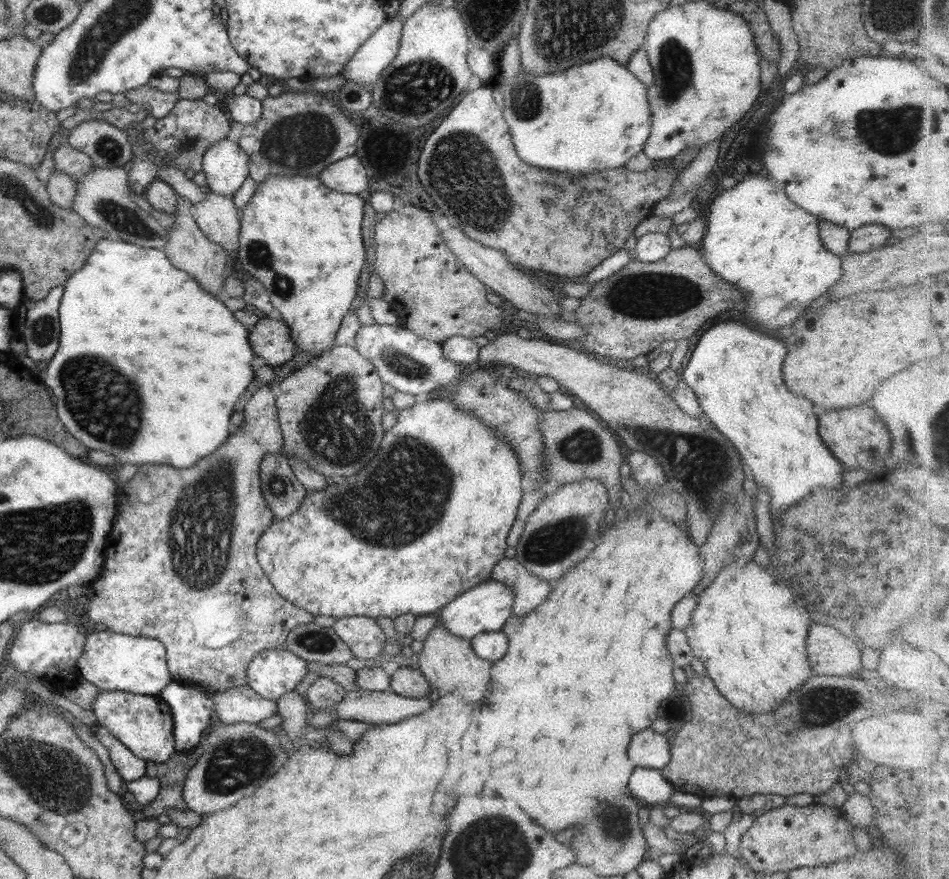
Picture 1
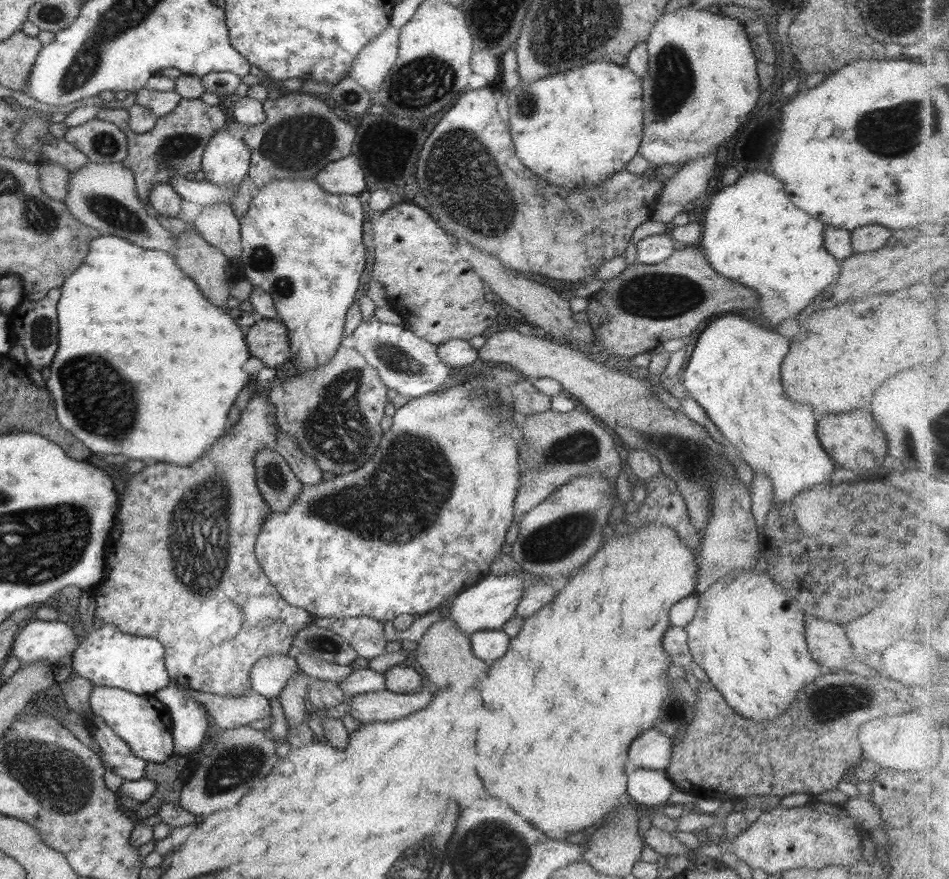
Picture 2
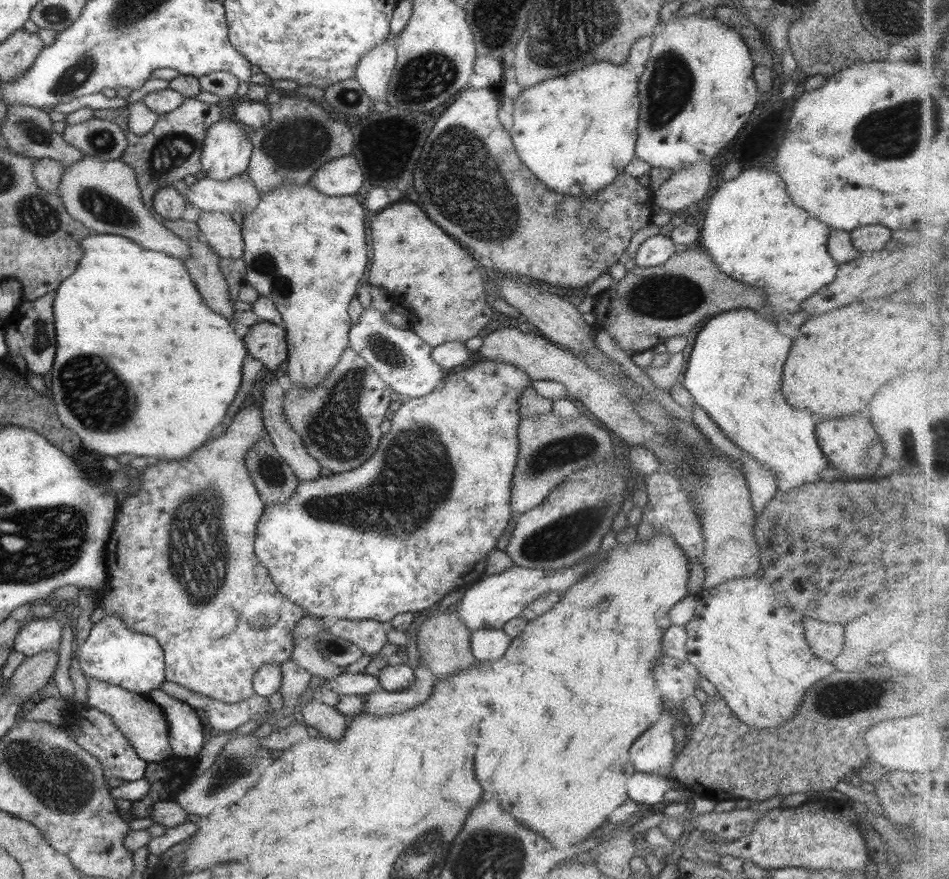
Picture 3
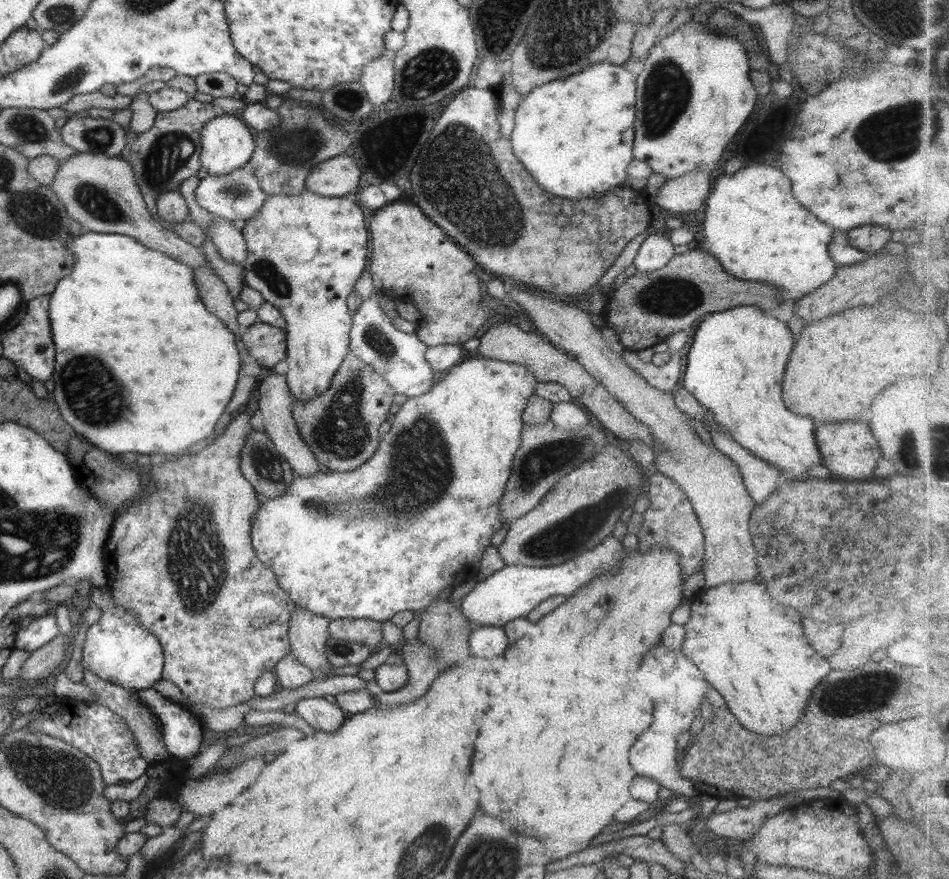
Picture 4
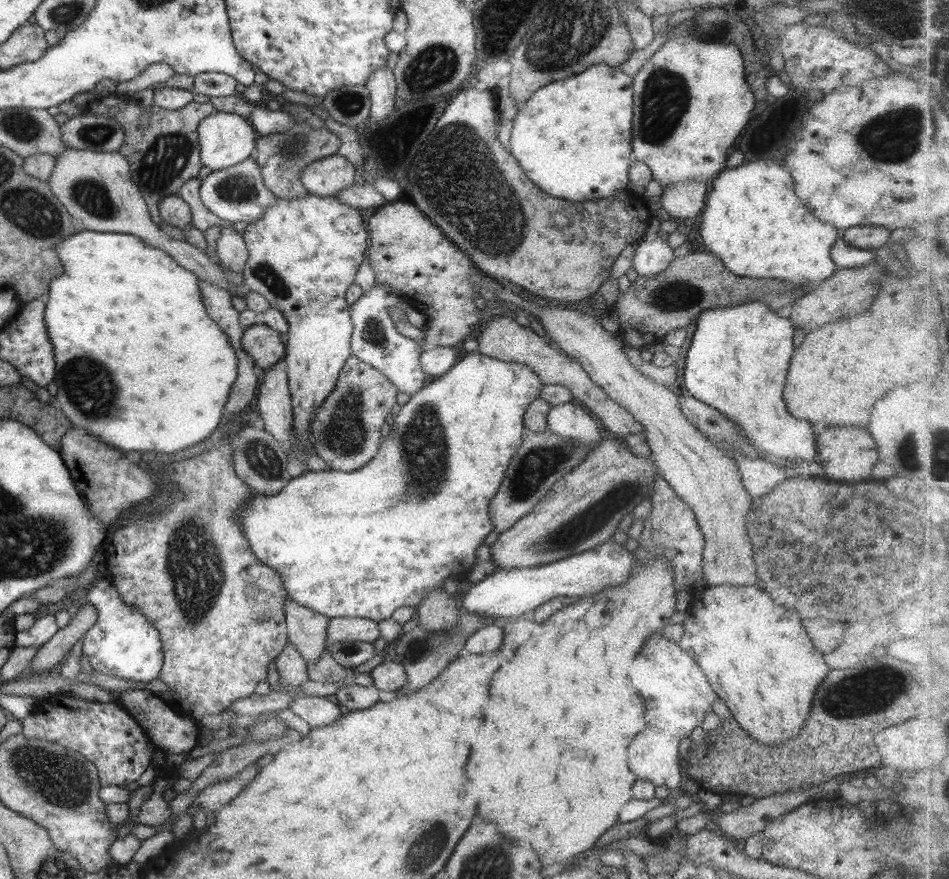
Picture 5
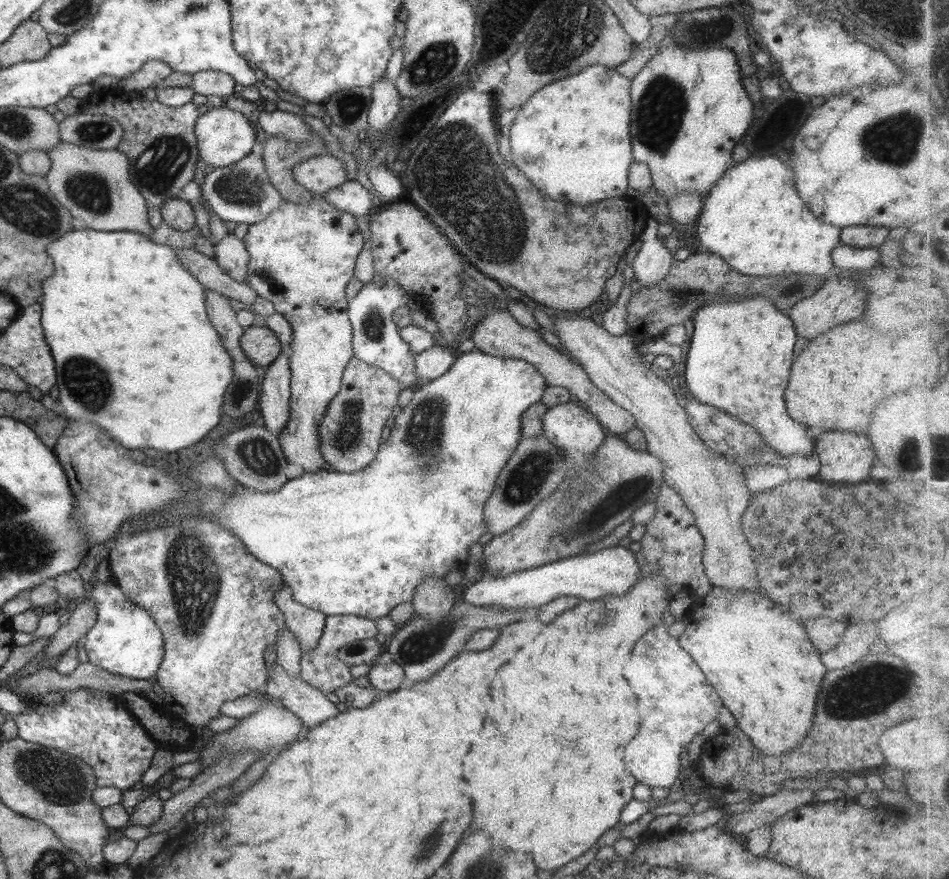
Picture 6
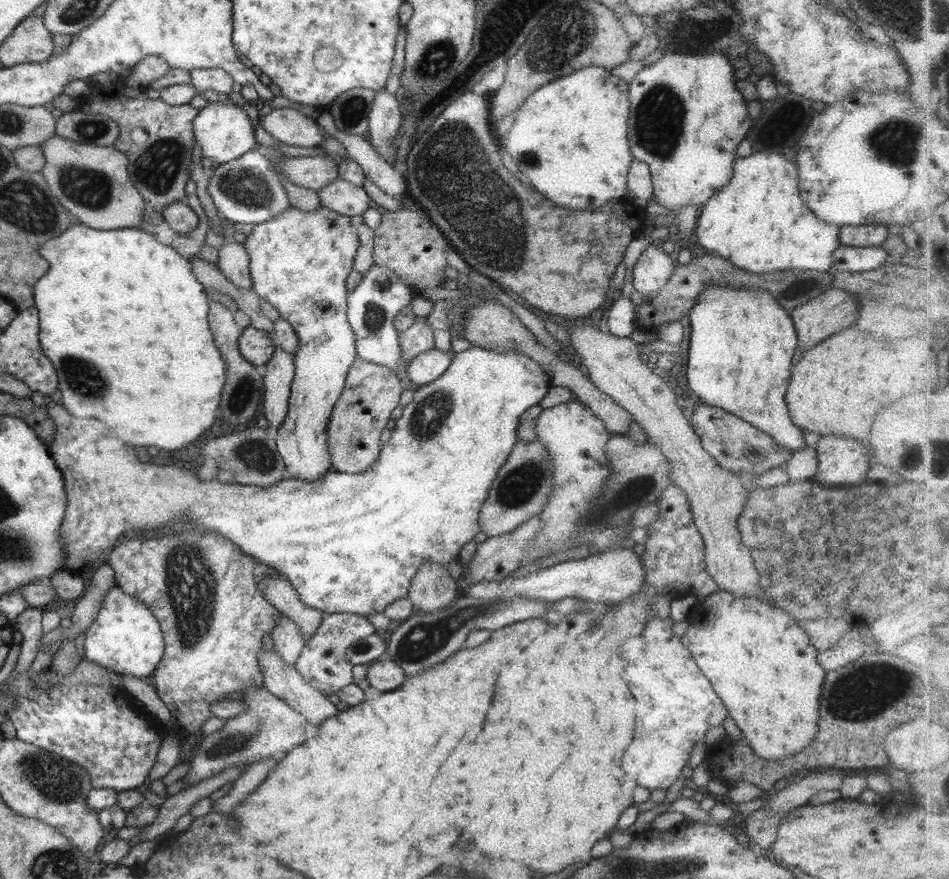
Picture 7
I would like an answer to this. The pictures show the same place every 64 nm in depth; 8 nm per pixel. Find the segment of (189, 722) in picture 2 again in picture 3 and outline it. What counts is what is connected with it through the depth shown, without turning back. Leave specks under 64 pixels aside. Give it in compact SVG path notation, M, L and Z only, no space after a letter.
M161 688L151 690L146 696L164 714L172 754L194 758L203 744L203 722L195 709L163 693Z

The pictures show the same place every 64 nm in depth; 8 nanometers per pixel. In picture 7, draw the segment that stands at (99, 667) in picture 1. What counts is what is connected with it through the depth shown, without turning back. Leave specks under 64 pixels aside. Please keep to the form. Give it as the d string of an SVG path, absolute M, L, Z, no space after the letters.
M111 587L96 615L92 626L84 634L83 658L115 674L124 672L136 677L150 675L161 660L164 644L159 624L149 608L121 593L118 587Z

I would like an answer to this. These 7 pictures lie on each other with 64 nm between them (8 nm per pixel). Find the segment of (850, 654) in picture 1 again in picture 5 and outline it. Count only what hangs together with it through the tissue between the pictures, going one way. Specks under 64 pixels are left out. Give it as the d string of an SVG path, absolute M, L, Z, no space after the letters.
M803 617L800 620L803 631L811 640L815 650L821 654L830 653L844 636L842 621L816 620Z

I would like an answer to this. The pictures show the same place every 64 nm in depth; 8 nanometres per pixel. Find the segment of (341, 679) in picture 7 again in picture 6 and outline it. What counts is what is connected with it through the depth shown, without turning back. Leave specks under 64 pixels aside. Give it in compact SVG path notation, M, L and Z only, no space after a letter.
M326 616L325 626L323 626L323 632L321 632L322 635L317 639L316 646L301 655L299 663L300 678L323 694L334 693L353 679L350 676L349 666L338 659L338 649L349 642L374 637L377 633L375 624L365 618L357 616Z

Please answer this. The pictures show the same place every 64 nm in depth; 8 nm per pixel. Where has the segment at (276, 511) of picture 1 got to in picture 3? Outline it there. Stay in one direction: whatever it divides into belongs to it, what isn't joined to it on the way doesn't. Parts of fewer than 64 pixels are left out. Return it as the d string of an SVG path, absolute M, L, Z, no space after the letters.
M268 436L264 439L257 439L254 445L245 451L244 465L249 473L253 486L256 488L260 501L264 505L282 503L293 492L298 481L292 468L288 464L285 464L285 461L274 449Z

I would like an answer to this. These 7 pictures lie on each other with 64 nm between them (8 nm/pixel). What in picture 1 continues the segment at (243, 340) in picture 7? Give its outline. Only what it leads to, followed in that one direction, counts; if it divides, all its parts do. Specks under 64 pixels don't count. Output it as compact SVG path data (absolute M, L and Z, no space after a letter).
M261 317L249 329L247 340L255 356L271 368L283 365L296 354L289 329L281 320Z

